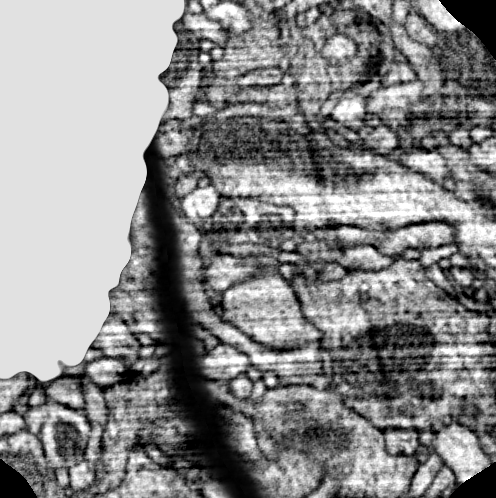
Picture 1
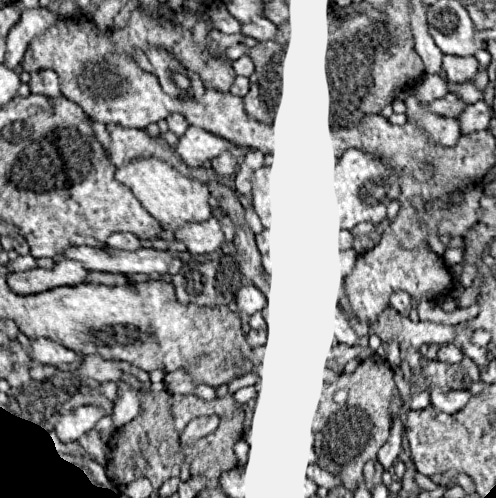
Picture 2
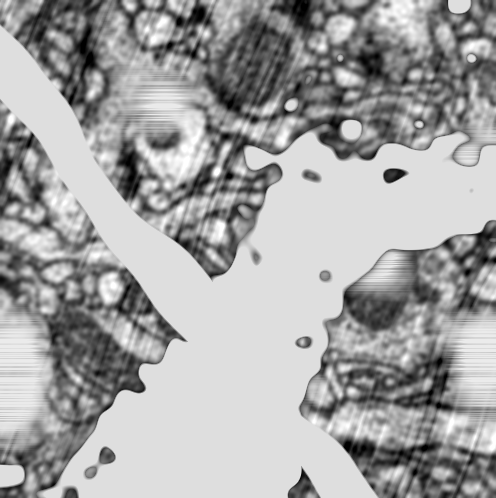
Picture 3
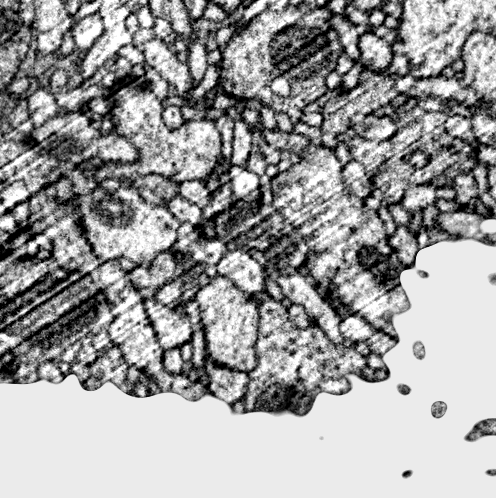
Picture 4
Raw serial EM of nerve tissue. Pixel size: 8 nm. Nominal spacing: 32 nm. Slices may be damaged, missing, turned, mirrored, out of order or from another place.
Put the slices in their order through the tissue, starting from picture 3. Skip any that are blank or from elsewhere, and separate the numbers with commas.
3, 1, 2, 4

